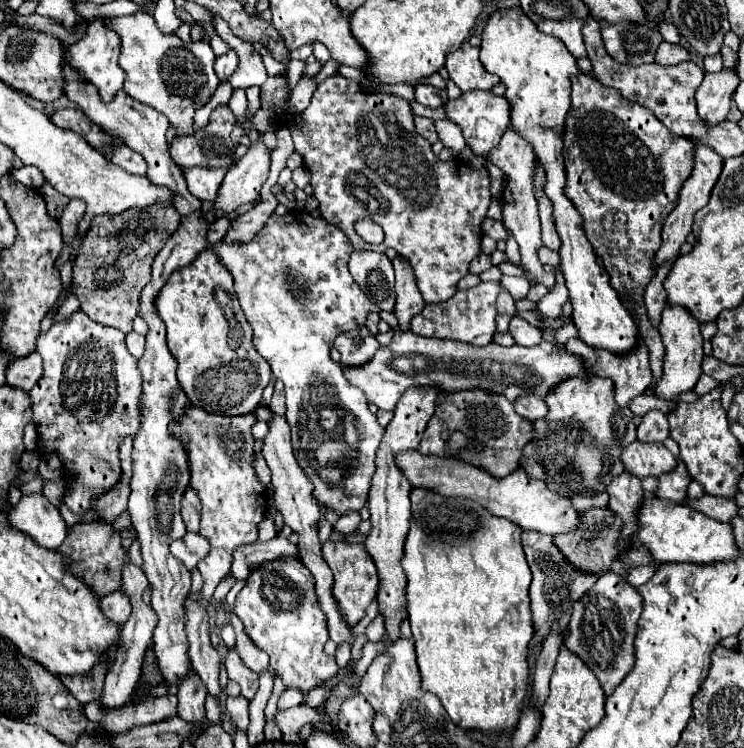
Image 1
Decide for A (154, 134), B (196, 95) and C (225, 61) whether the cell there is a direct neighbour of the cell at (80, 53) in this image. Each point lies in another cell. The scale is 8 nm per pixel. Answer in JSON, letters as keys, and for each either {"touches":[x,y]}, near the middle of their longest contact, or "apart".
{"A":{"touches":[93,85]},"B":{"touches":[119,47]},"C":"apart"}

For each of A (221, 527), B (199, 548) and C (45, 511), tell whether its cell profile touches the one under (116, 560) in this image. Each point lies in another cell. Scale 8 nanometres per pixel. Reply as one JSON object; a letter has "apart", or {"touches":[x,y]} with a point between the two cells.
{"A":"apart","B":"apart","C":{"touches":[63,539]}}

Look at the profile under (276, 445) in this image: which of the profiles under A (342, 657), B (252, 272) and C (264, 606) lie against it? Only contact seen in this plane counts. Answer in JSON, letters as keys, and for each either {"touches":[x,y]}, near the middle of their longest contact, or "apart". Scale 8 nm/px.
{"A":{"touches":[345,642]},"B":{"touches":[300,465]},"C":{"touches":[315,595]}}

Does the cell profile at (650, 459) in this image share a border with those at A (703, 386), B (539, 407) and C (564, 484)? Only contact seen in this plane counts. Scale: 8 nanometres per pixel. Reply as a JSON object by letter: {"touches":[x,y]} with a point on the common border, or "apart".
{"A":"apart","B":"apart","C":{"touches":[621,454]}}

